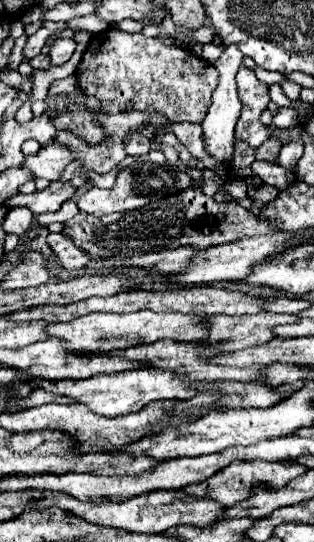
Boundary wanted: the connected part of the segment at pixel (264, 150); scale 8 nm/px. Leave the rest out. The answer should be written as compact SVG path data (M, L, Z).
M269 138L265 144L261 144L259 148L255 148L255 160L277 164L279 162L279 150L281 148L277 148L277 140Z

